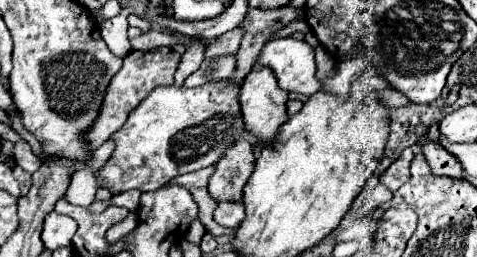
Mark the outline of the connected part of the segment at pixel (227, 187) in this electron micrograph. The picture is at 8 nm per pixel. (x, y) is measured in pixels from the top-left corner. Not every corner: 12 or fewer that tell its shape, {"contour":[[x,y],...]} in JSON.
{"contour":[[237,141],[209,179],[215,201],[243,201],[255,167],[249,141]]}

